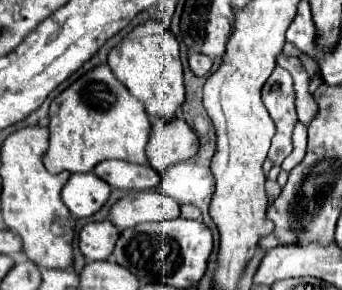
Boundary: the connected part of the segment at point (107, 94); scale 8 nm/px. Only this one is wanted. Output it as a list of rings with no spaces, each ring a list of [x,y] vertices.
[[[99,64],[59,96],[53,98],[49,108],[51,140],[43,164],[49,172],[91,172],[103,160],[127,160],[135,164],[147,164],[145,144],[151,132],[149,114],[143,110],[143,102],[129,94],[127,86],[119,82],[107,64]]]

